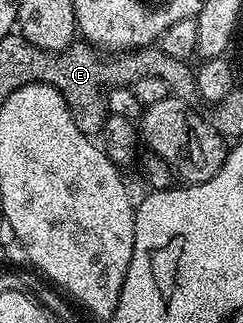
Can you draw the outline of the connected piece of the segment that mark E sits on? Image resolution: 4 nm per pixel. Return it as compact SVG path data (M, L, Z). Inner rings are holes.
M75 40L60 52L46 51L44 56L36 56L32 64L36 64L36 76L32 76L32 84L48 84L58 89L72 112L79 132L93 138L103 133L110 114L107 90L129 88L143 78L152 77L166 82L169 93L181 103L194 104L201 99L195 82L195 71L190 68L192 66L185 60L171 57L155 45L104 55L88 41Z

